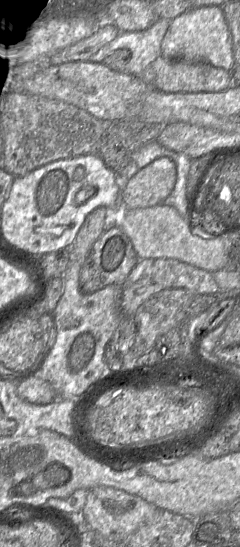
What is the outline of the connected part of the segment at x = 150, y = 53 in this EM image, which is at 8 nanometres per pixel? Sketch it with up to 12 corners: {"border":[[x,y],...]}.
{"border":[[170,19],[143,31],[120,32],[88,61],[101,64],[127,49],[124,73],[140,75],[161,55]]}

